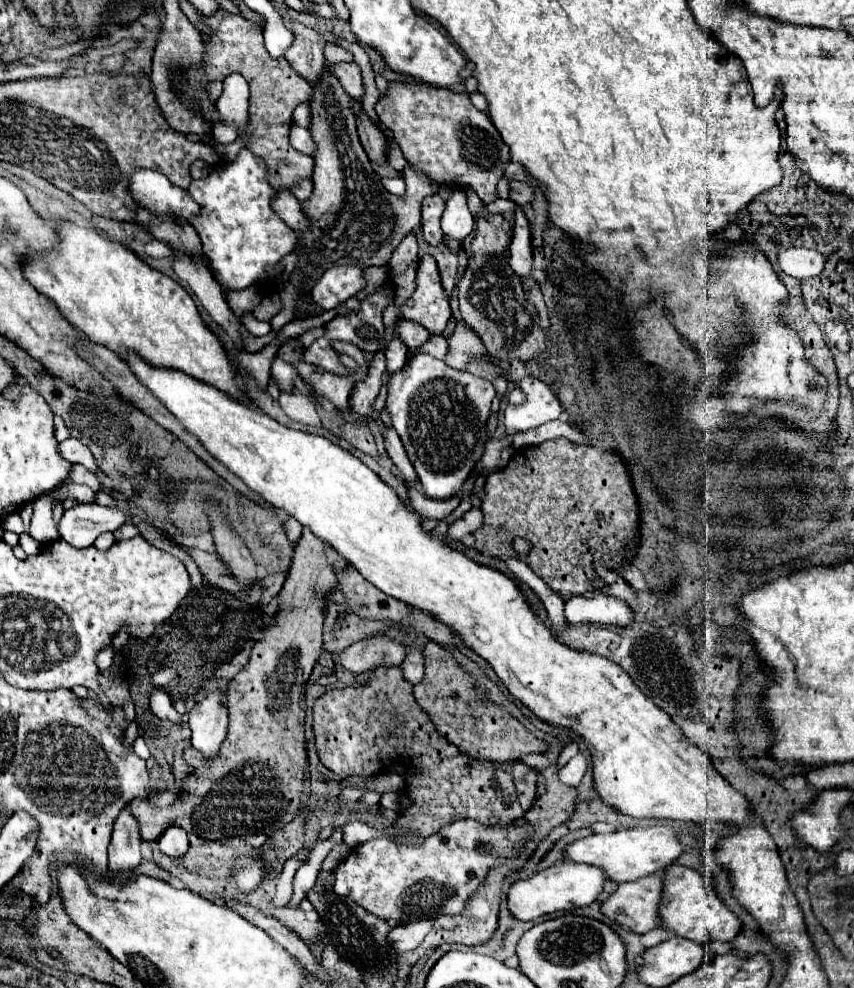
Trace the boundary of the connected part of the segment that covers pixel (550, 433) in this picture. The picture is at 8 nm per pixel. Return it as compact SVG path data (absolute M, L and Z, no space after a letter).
M549 421L549 423L543 423L531 431L525 431L525 433L517 433L513 437L513 447L519 449L519 447L527 447L527 445L539 445L543 441L549 441L549 439L557 439L557 437L565 437L573 443L583 443L587 445L587 437L577 431L577 427L573 427L571 423L565 423L565 421Z

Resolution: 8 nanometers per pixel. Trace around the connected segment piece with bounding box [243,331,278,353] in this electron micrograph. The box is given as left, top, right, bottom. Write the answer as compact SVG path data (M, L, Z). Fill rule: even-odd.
M245 331L243 343L245 343L245 349L247 349L247 351L255 353L255 351L263 349L265 345L275 340L275 337L278 337L278 332L275 331L271 331L268 335L265 335L263 337L255 337L255 335L251 335L251 333L247 333L247 331Z

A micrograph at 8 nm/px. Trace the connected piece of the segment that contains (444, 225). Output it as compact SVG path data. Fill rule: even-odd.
M455 189L445 203L441 217L441 229L445 237L463 241L473 231L473 215L467 209L467 195L463 189Z

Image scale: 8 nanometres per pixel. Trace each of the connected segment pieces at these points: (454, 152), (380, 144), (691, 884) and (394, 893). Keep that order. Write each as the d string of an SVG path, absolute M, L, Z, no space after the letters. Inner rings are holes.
M395 81L379 97L375 111L381 123L395 133L405 159L431 181L443 187L469 187L483 203L497 199L495 187L503 177L505 163L511 159L509 147L499 137L491 119L475 109L467 95L421 81Z
M361 113L359 119L357 119L357 131L359 131L359 139L361 139L369 159L375 161L375 163L385 163L387 139L379 131L379 127L369 121L369 117L365 113Z
M683 865L665 867L659 919L661 927L675 933L677 937L685 937L703 945L711 941L731 941L739 933L739 919L721 903L713 889L707 887L705 877L699 871Z
M461 819L461 821L455 821L455 823L443 825L437 833L433 833L431 837L427 837L419 847L411 847L411 845L407 845L407 843L397 843L397 841L389 839L389 837L371 839L371 841L367 841L367 843L361 843L361 845L353 847L351 853L349 853L349 857L333 871L333 873L335 873L333 891L335 891L337 895L343 895L343 897L353 899L355 903L359 903L361 907L365 907L365 909L371 911L373 915L377 915L377 917L381 917L381 919L393 919L395 923L405 923L405 919L419 921L421 917L425 917L425 919L435 919L437 915L457 915L457 913L463 911L463 907L465 907L469 895L483 883L487 871L489 871L495 863L499 863L501 859L509 859L509 857L513 857L513 855L519 853L521 845L523 845L523 839L525 839L525 835L527 835L529 831L531 831L531 829L529 829L527 825L523 825L523 827L517 827L517 825L507 825L507 827L483 827L481 823L477 823L477 821L473 821L473 819Z

